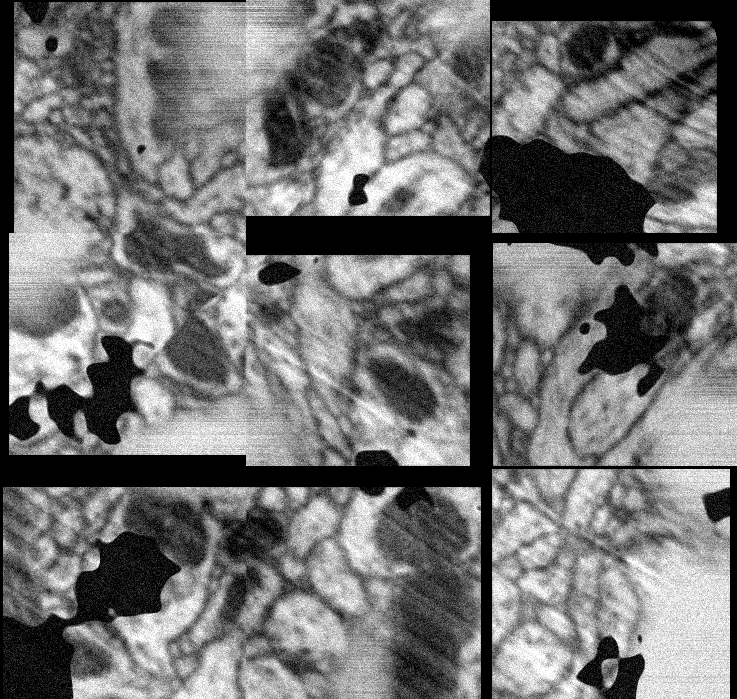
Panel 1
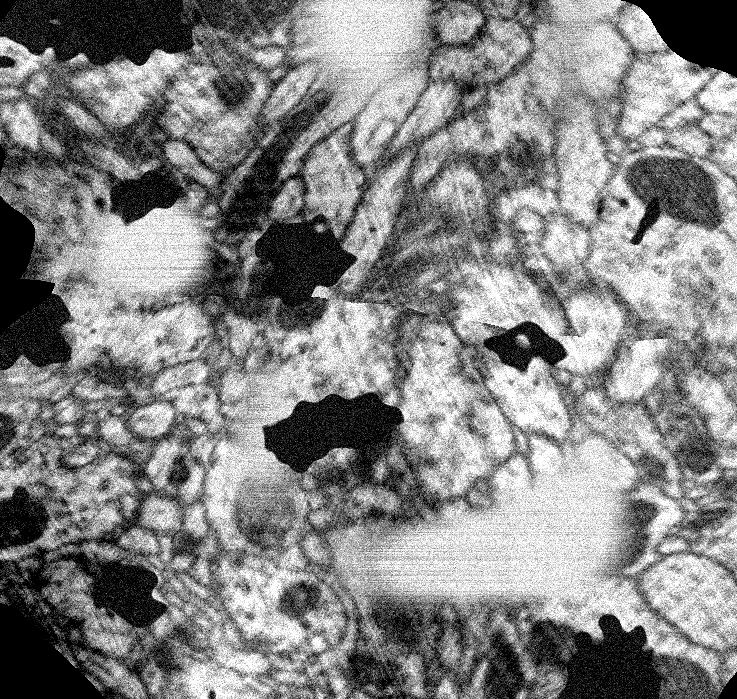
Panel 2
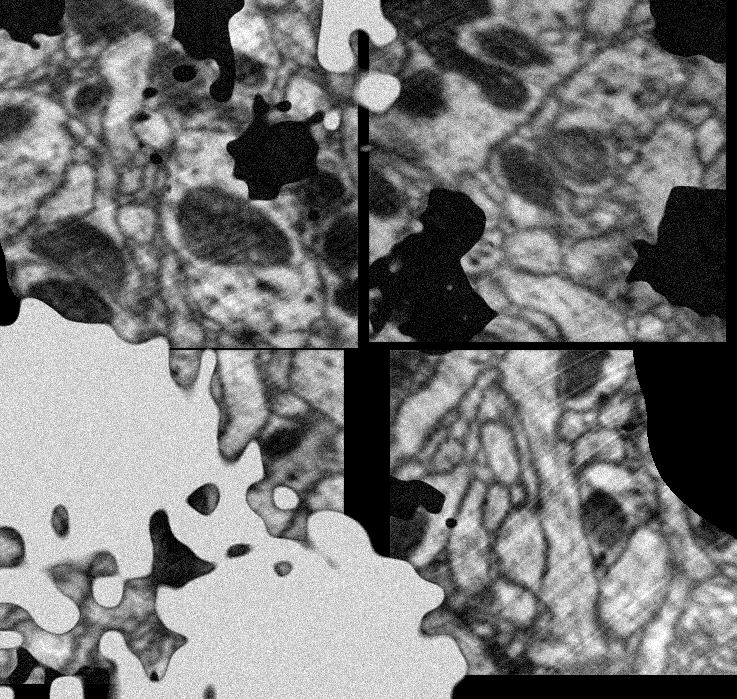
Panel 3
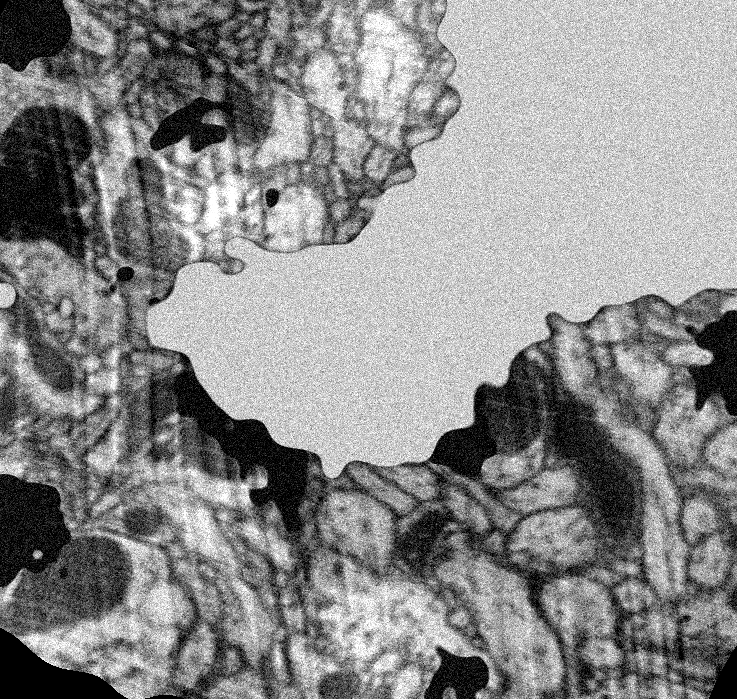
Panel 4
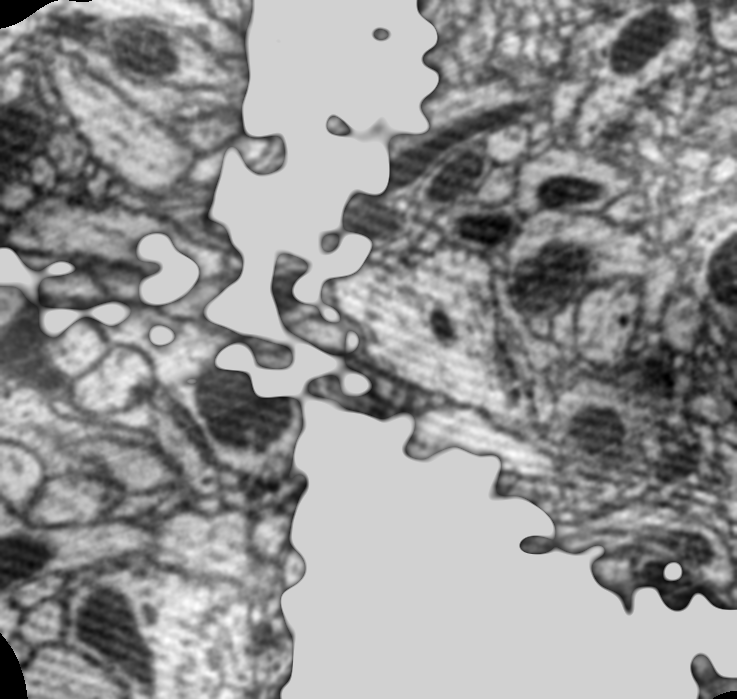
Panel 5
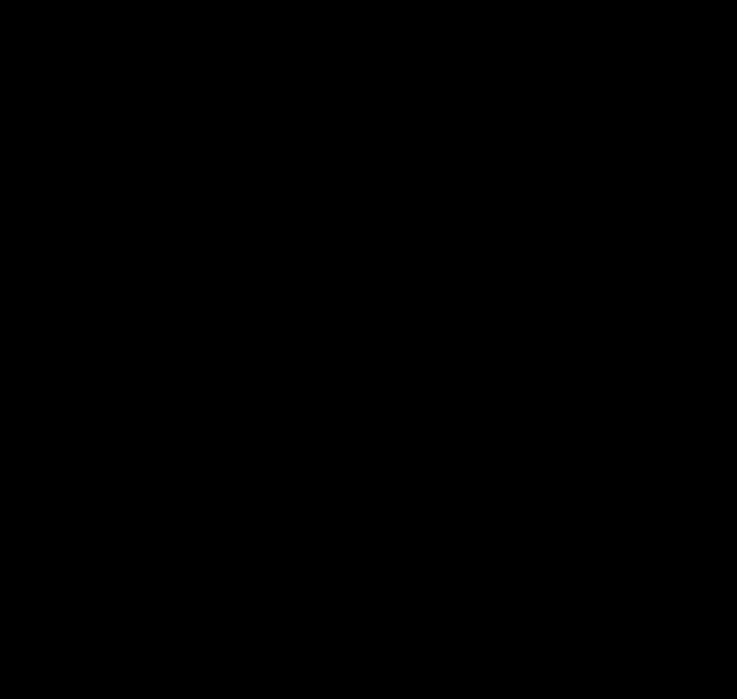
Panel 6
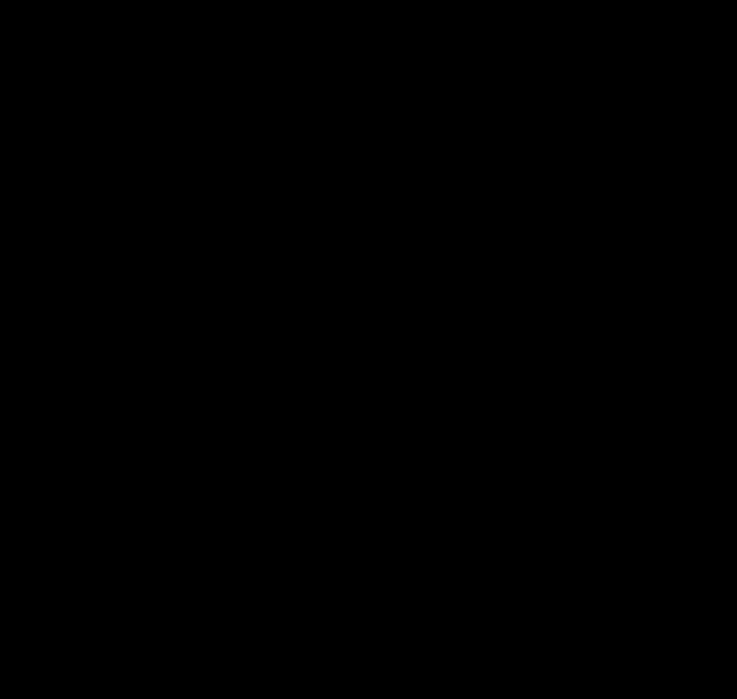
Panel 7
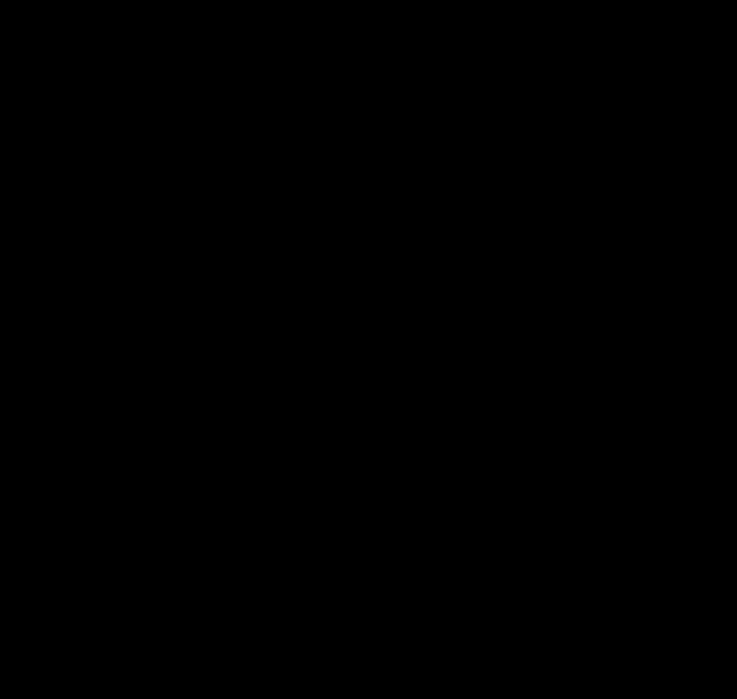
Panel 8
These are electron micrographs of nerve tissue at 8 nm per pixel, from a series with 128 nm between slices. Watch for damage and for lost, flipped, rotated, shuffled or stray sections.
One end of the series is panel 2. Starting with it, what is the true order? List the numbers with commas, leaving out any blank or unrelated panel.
2, 5, 4, 1, 3

